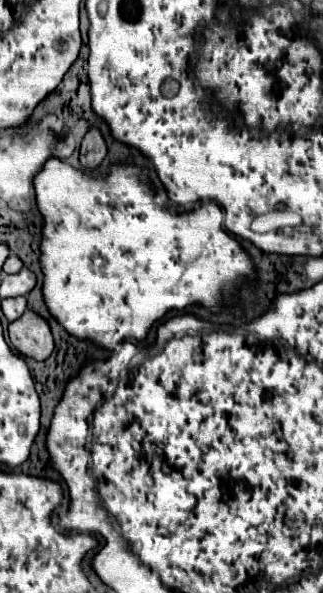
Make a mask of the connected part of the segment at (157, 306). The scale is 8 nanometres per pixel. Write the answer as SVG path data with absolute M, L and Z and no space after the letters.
M49 158L47 164L43 166L43 170L35 176L35 192L37 192L37 206L45 218L45 226L43 226L43 240L41 240L41 266L43 266L43 274L45 274L45 282L43 282L43 296L47 302L47 308L51 310L51 314L57 318L57 322L73 336L77 338L87 338L93 340L97 344L101 344L107 350L115 350L117 344L121 344L127 338L133 340L143 340L147 336L147 330L153 326L153 322L161 320L169 310L183 310L191 304L203 304L205 308L209 308L211 312L219 312L219 306L227 300L227 296L231 294L233 286L239 286L247 276L253 276L253 264L251 258L247 256L247 252L237 244L235 238L231 238L225 228L223 228L223 212L217 204L203 204L201 208L193 210L193 212L183 212L183 214L173 214L165 208L161 208L155 198L153 192L149 190L149 182L147 182L147 174L137 168L137 166L113 166L111 174L101 178L101 176L93 176L89 172L77 170L57 158Z

